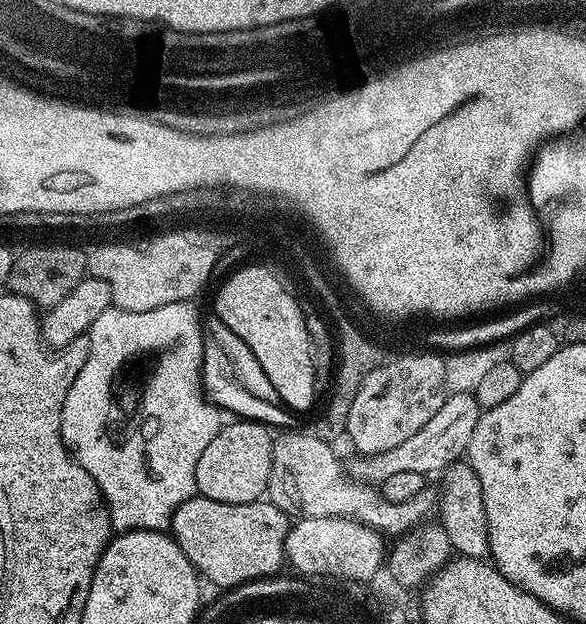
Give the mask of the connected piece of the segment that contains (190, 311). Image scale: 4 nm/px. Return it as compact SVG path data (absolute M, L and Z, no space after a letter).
M193 302L169 303L160 305L160 309L147 311L125 311L119 307L110 306L89 329L90 348L88 361L84 361L84 369L72 381L68 389L68 397L64 401L62 410L62 443L70 450L70 455L86 470L88 477L96 481L102 490L102 498L106 500L106 507L110 511L110 525L115 532L123 531L166 531L170 525L170 518L184 501L188 501L196 493L196 461L200 461L200 453L212 442L212 437L224 425L224 415L221 410L208 402L202 392L202 361L204 347L204 323L198 320L198 311Z

